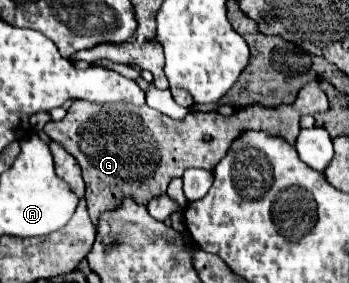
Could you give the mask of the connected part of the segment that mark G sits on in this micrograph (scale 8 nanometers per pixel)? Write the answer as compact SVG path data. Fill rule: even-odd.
M312 80L300 90L294 104L276 106L276 108L260 108L256 104L256 108L242 108L234 116L222 116L218 112L194 112L194 114L188 114L184 120L172 120L172 118L164 116L162 112L158 112L150 106L134 106L134 104L126 104L126 102L120 102L120 104L92 104L88 100L76 100L72 104L72 108L68 110L66 118L58 120L58 122L50 120L44 126L44 132L50 136L50 140L60 142L80 164L82 176L84 176L84 182L86 182L84 200L86 200L86 206L88 206L88 214L90 214L90 218L96 226L96 220L98 220L100 212L112 210L114 204L124 196L130 196L136 202L144 204L144 200L150 200L158 194L164 194L170 180L176 178L176 176L182 176L184 170L188 170L188 168L204 168L204 170L212 172L214 166L226 156L232 140L236 136L240 136L240 132L244 132L248 128L264 130L268 134L282 136L284 140L288 140L288 144L294 144L296 136L300 132L300 126L298 126L300 116L302 114L326 112L326 110L328 110L328 98L320 90L318 82Z

